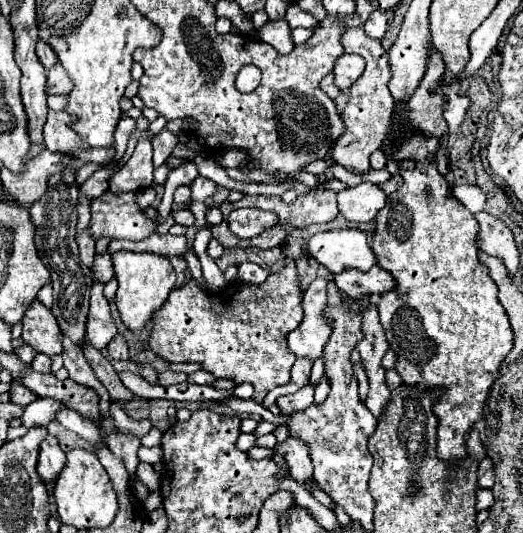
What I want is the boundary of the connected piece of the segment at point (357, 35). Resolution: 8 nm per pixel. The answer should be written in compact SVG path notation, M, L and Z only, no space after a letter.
M363 28L345 30L345 34L341 36L341 42L345 46L345 52L353 52L353 54L363 56L367 60L367 68L357 78L357 82L349 88L349 102L341 112L345 132L333 144L331 160L333 160L333 164L341 164L345 170L351 170L351 172L363 176L363 174L369 174L373 170L371 162L369 162L369 156L375 150L379 150L383 140L387 138L391 114L393 114L393 108L395 108L395 100L393 100L391 92L387 88L387 82L391 78L389 60L387 60L387 54L385 54L385 48L381 46L381 42L365 36Z

